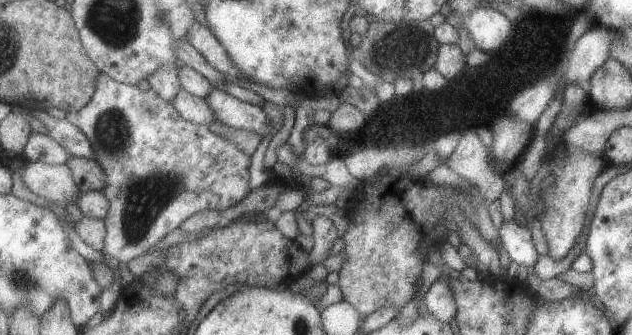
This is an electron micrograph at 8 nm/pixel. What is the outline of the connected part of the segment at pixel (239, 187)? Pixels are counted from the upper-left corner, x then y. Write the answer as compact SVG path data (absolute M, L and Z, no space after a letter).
M100 72L97 78L97 90L94 93L92 101L88 103L84 109L77 112L69 112L66 117L80 127L80 129L86 134L86 137L92 142L94 147L94 158L100 162L100 165L106 172L106 187L104 187L104 193L110 201L110 211L105 217L107 225L107 236L103 251L117 259L120 263L130 263L136 258L143 256L148 249L152 249L154 245L158 245L168 233L172 233L174 229L180 228L181 225L190 219L194 214L200 211L223 211L229 207L237 206L242 203L244 199L250 195L253 190L250 187L250 163L252 163L251 155L248 155L237 143L224 139L222 136L216 135L209 126L198 125L196 123L190 123L189 120L184 119L178 108L174 107L173 103L162 99L162 96L154 89L140 89L136 85L128 85L126 83L120 83L118 80L112 79L110 75Z

